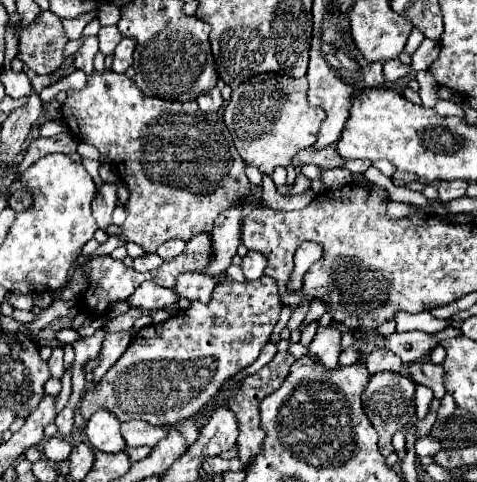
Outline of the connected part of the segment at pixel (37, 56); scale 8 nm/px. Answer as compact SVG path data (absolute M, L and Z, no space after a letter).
M43 11L39 23L33 27L35 31L23 31L17 57L39 75L53 73L65 63L63 49L69 41L61 29L61 19L51 17L51 11Z

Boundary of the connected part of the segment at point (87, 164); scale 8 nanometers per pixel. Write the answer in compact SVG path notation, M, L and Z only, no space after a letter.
M83 159L83 167L89 171L89 175L93 177L95 185L101 187L101 185L103 185L103 181L101 181L101 177L99 177L99 167L101 167L101 163L99 163L99 161L93 161L93 159Z

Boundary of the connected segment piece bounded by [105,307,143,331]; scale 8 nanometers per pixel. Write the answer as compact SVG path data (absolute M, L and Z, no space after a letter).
M129 307L129 311L121 313L119 317L115 317L113 321L109 321L105 327L107 331L129 331L133 327L133 323L143 315L143 311L139 307Z

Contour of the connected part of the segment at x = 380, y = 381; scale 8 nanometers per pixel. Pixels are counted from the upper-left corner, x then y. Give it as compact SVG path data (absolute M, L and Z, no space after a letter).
M399 373L371 375L369 385L363 391L363 409L365 409L367 417L371 419L371 423L375 425L377 433L379 433L379 451L381 451L381 455L393 453L391 437L395 435L395 431L403 431L411 423L413 413L415 413L413 397L415 397L415 383L409 377L403 377Z

